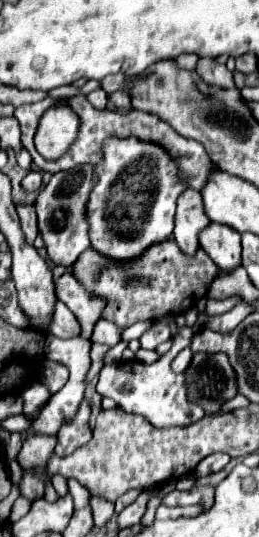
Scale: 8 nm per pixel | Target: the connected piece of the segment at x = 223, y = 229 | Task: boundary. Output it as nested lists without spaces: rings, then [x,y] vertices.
[[[210,223],[200,233],[200,247],[208,253],[208,257],[222,269],[224,273],[232,273],[242,265],[240,261],[240,233],[230,229],[228,225]]]

